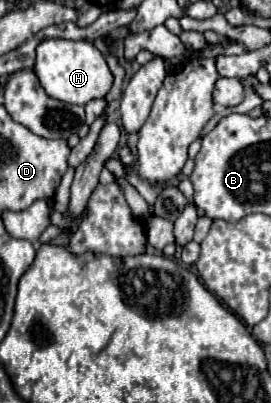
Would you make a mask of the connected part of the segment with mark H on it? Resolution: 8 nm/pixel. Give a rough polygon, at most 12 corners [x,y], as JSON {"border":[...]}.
{"border":[[44,39],[34,73],[52,99],[86,105],[112,85],[90,41]]}

